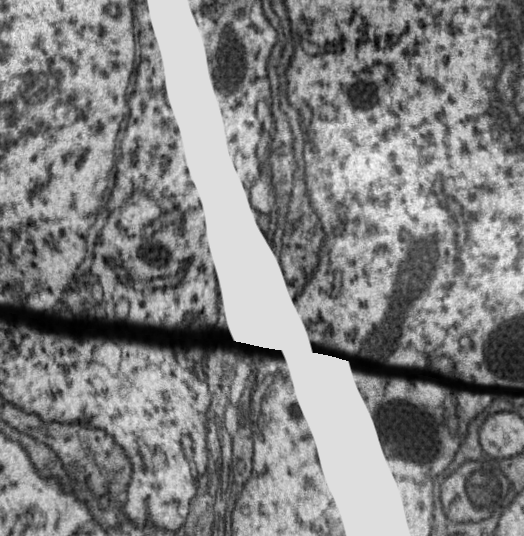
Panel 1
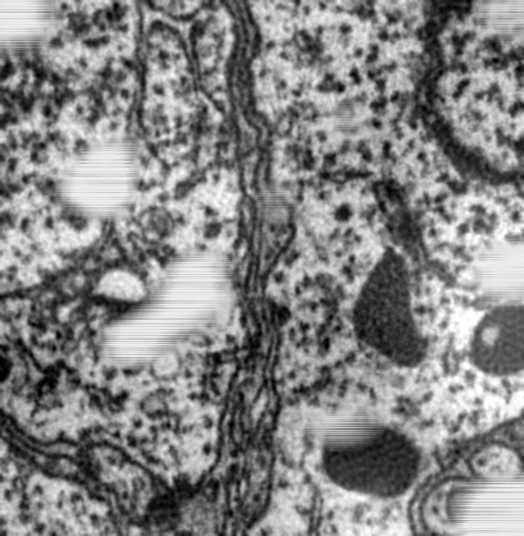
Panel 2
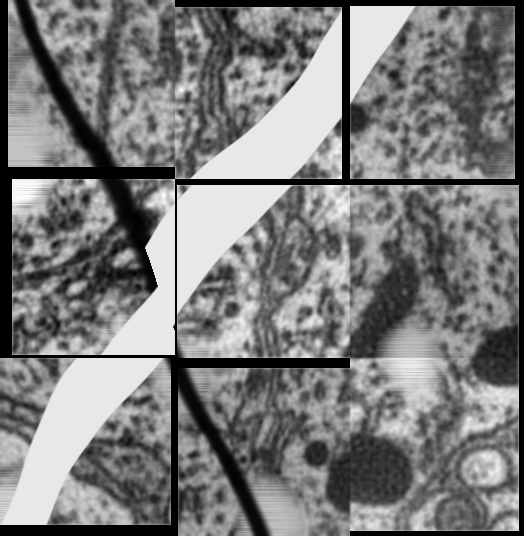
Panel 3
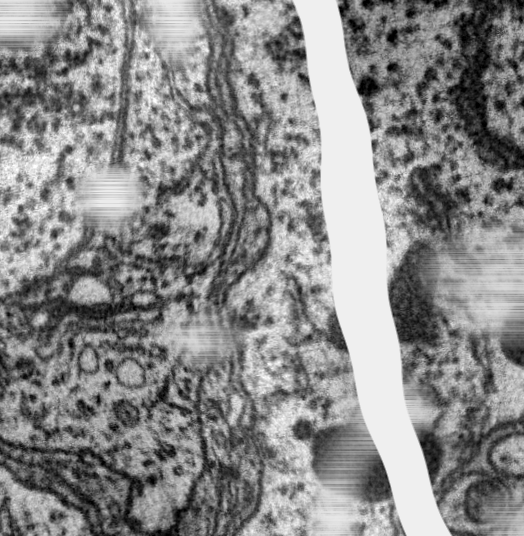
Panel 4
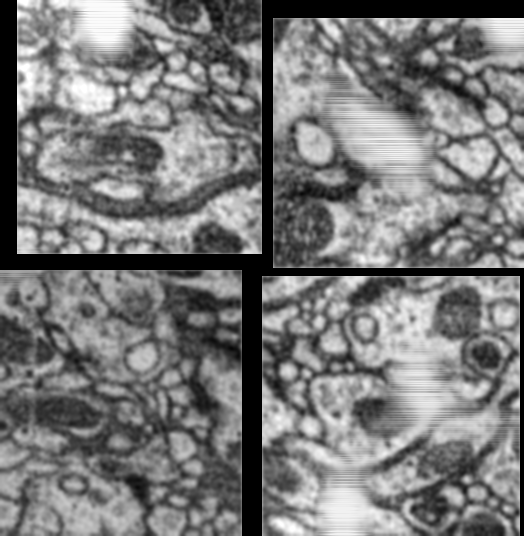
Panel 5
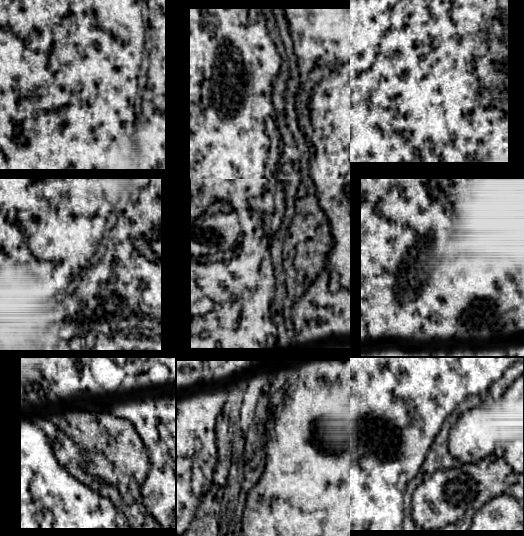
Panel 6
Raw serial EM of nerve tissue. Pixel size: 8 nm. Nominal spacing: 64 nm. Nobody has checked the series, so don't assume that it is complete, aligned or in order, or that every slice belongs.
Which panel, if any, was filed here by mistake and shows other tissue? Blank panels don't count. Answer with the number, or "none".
5

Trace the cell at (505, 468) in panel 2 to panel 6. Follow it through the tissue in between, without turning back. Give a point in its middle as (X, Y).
(476, 433)

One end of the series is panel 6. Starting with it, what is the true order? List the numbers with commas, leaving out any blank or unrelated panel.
6, 1, 3, 4, 2

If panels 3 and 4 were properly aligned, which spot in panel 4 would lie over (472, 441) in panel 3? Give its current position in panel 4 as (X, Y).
(500, 424)

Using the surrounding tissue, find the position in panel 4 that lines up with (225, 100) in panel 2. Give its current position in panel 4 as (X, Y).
(199, 106)

